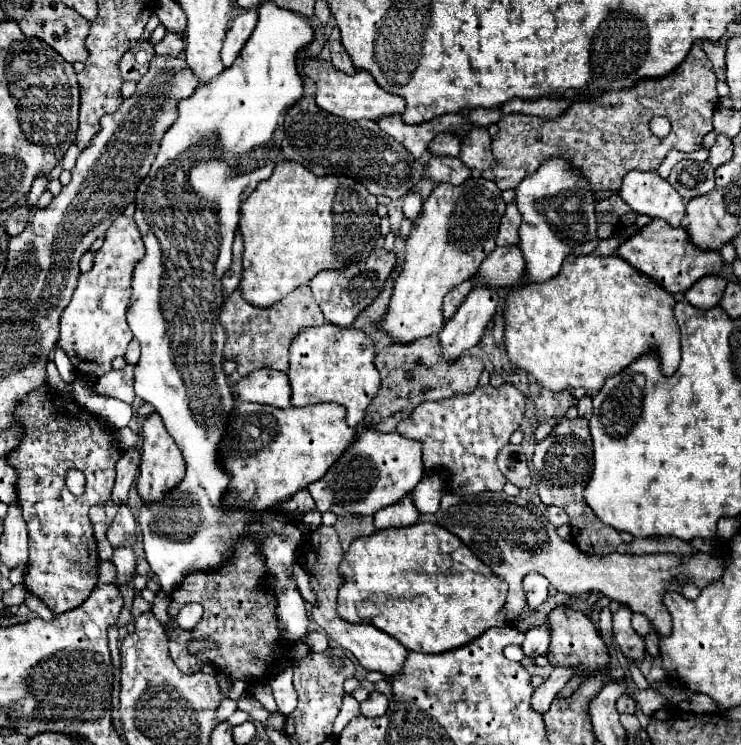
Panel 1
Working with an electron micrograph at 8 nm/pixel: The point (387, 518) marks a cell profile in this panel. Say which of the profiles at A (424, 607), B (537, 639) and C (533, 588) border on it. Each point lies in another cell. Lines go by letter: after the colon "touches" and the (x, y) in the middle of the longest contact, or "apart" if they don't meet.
A: touches (396, 528)
B: apart
C: apart

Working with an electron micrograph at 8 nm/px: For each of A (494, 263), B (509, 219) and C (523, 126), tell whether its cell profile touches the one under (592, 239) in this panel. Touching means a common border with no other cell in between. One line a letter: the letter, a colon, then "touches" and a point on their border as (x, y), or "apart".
A: touches (523, 260)
B: touches (520, 221)
C: touches (569, 166)

